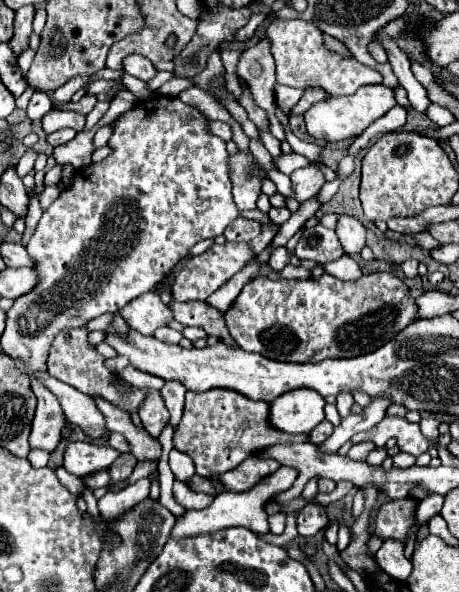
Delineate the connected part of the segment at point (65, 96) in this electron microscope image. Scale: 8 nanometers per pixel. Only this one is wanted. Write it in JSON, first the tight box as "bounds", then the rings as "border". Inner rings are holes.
{"bounds":[49,77,89,109],"border":[[[73,77],[71,81],[67,81],[63,87],[59,87],[59,89],[55,89],[49,97],[51,97],[51,101],[53,101],[53,109],[59,109],[61,105],[65,105],[65,103],[69,103],[71,101],[71,97],[73,97],[73,93],[77,91],[77,89],[81,89],[83,87],[83,83],[87,81],[89,77]]]}

